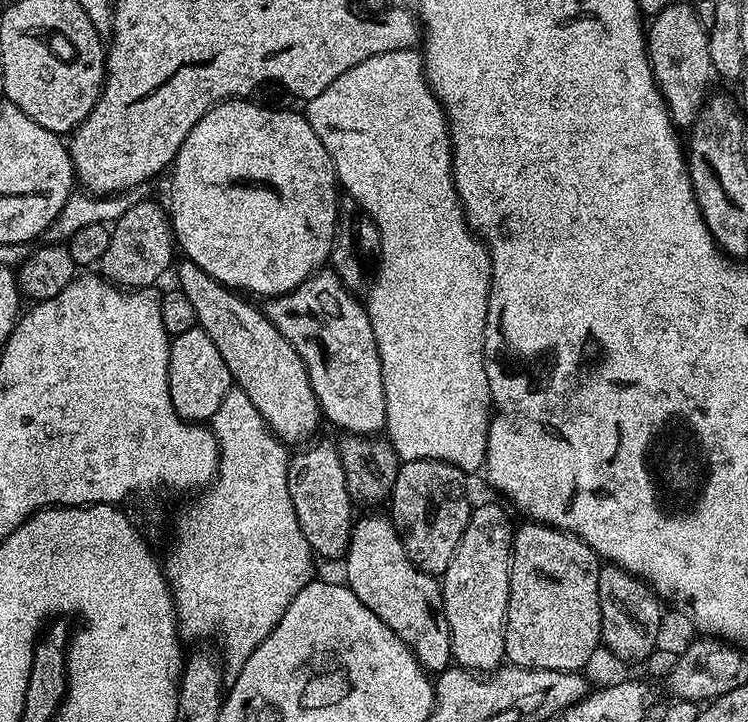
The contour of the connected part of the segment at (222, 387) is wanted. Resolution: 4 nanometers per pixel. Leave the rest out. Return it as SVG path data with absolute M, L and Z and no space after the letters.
M199 326L186 330L186 334L171 337L168 349L168 385L170 402L182 419L189 422L208 422L212 415L222 406L222 398L234 386L234 381L222 354L214 346L210 334Z

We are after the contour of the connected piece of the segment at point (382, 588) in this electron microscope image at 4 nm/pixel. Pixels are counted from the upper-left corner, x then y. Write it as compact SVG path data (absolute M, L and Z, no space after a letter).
M387 515L364 516L352 526L352 540L342 557L346 564L348 589L406 646L411 648L416 661L429 674L439 674L453 663L450 646L450 626L444 613L441 581L423 570L407 556L396 525Z

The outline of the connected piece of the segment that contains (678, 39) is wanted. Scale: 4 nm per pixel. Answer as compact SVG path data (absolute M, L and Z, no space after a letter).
M670 2L661 12L655 13L651 20L646 32L646 43L656 87L660 89L664 104L668 107L668 113L672 116L672 122L677 129L691 129L709 95L708 83L714 80L708 29L702 26L691 3Z

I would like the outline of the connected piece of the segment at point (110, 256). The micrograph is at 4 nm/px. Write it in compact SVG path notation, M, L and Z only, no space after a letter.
M140 200L131 203L110 228L110 246L106 246L106 254L102 254L98 268L105 280L125 289L150 288L164 276L164 271L174 264L174 237L172 221L169 213L164 212L152 200Z

